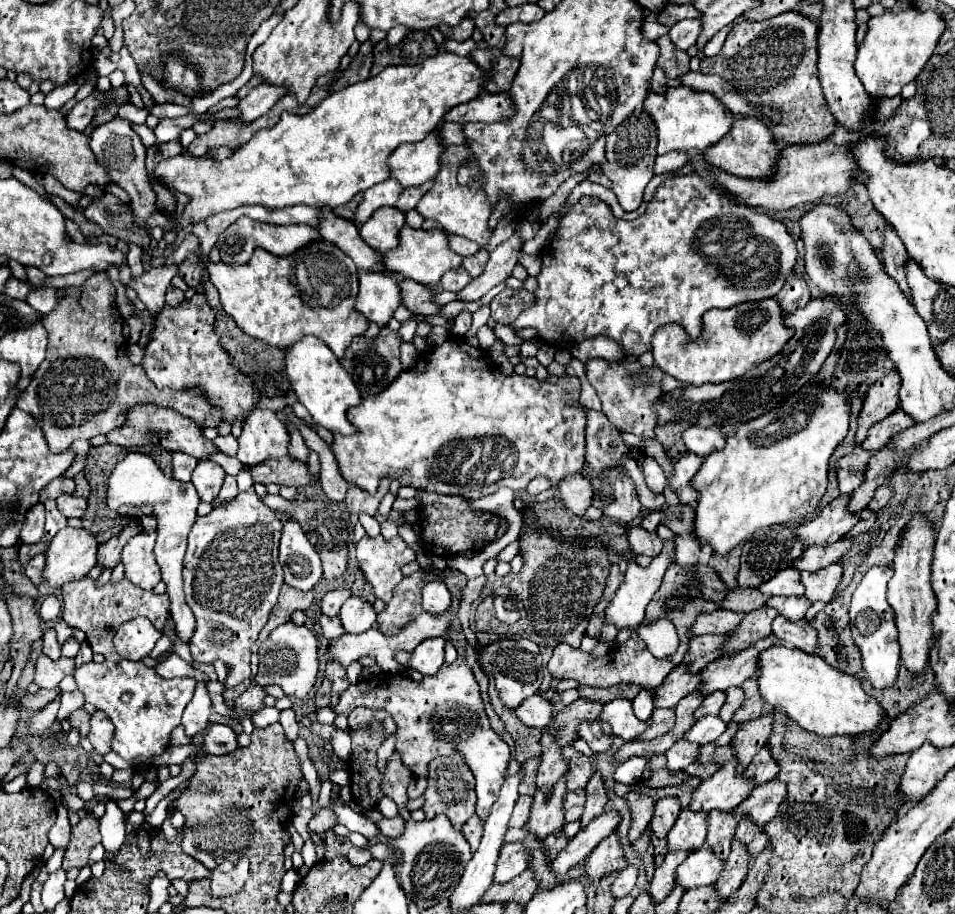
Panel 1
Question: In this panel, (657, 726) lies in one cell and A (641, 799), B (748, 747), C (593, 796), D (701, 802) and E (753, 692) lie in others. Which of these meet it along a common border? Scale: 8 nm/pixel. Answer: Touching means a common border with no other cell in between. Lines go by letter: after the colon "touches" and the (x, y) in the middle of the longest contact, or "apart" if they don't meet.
A: apart
B: apart
C: apart
D: apart
E: apart

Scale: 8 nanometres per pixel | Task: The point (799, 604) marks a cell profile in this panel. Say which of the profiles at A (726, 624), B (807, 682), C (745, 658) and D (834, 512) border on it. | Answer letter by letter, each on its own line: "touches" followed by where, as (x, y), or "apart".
A: apart
B: apart
C: apart
D: apart

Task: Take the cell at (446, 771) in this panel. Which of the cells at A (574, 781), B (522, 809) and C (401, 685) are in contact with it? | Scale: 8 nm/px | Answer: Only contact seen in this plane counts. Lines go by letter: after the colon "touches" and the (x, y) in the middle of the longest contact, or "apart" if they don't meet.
A: apart
B: apart
C: touches (467, 766)

